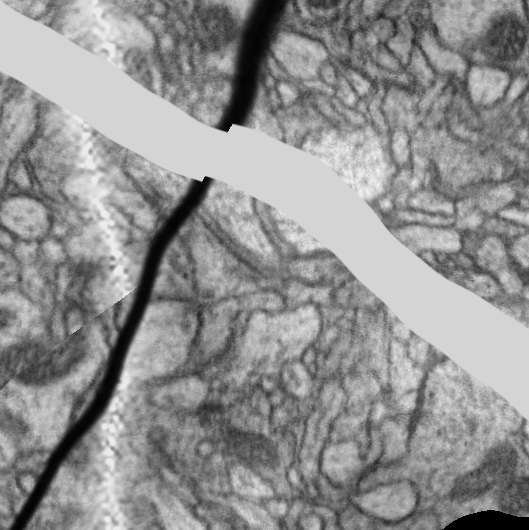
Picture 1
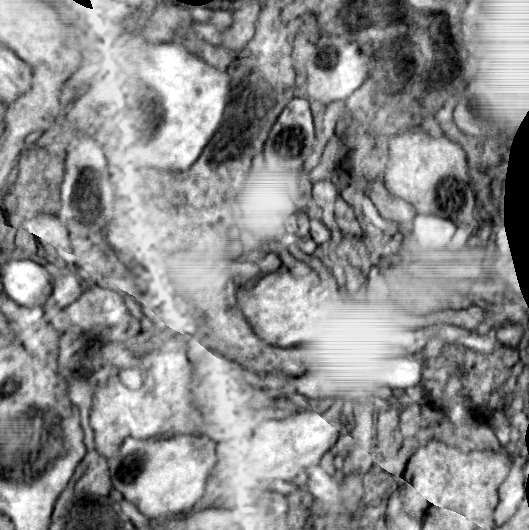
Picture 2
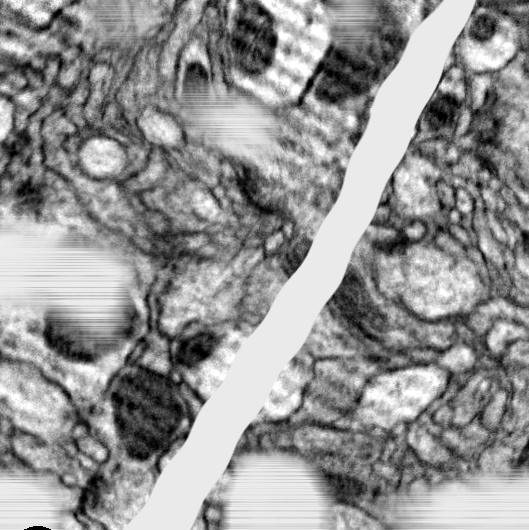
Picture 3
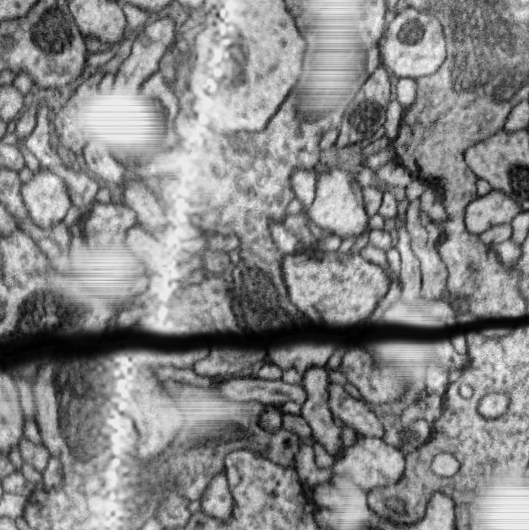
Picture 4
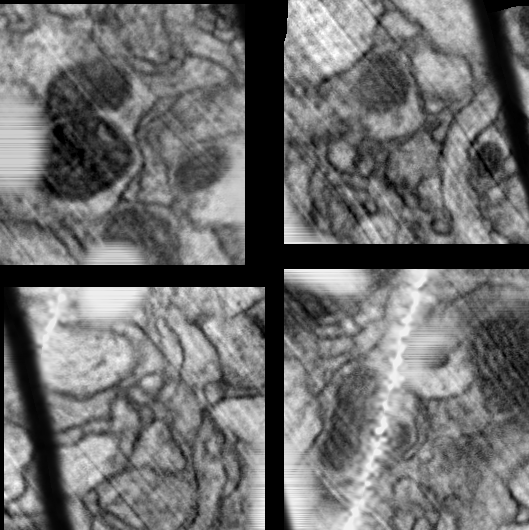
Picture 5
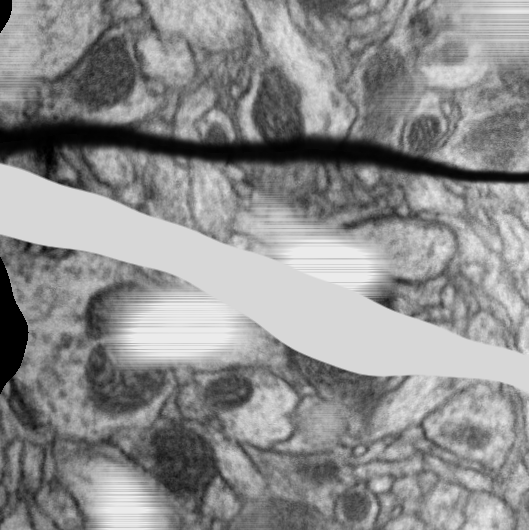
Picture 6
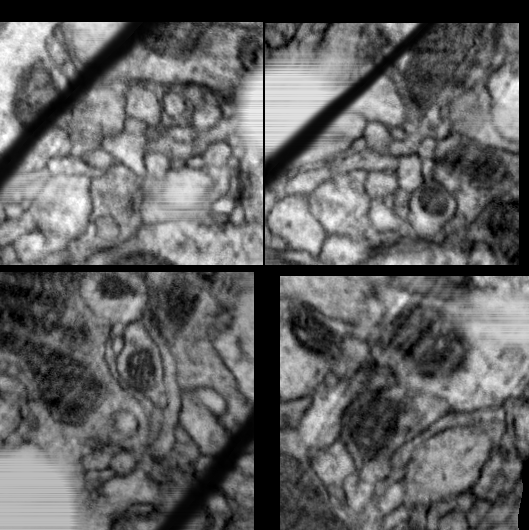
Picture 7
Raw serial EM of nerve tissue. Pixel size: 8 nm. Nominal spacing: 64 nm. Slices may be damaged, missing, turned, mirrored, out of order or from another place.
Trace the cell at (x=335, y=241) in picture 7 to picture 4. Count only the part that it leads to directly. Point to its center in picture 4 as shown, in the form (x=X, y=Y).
(x=326, y=496)

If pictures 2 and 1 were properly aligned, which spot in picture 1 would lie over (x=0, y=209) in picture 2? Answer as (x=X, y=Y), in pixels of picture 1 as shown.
(x=21, y=161)

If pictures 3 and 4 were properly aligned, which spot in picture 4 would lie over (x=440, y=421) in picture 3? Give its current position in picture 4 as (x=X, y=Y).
(x=348, y=369)

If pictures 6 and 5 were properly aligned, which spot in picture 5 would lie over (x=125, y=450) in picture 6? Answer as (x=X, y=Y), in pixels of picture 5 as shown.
(x=78, y=234)

